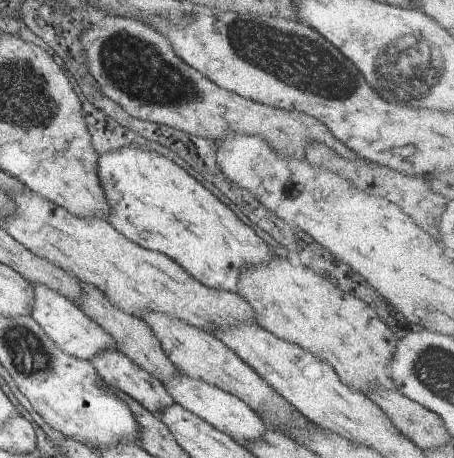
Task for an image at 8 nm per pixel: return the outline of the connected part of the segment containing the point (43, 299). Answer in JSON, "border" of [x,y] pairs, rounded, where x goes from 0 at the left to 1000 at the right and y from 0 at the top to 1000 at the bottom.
{"border":[[[75,620],[73,664],[66,692],[93,716],[93,723],[141,771],[167,784],[200,786],[211,773],[256,762],[251,742],[198,692],[194,692],[172,666],[159,662],[137,642],[112,633],[106,624]]]}

